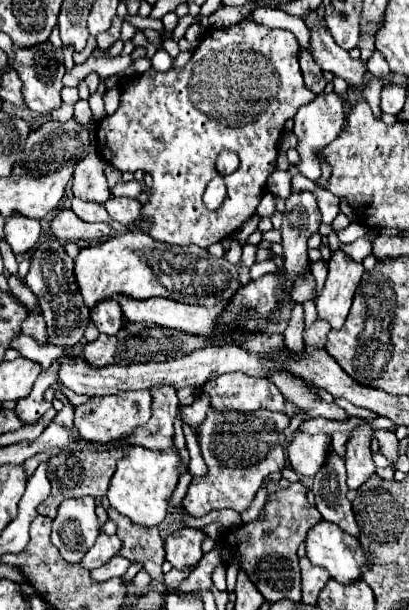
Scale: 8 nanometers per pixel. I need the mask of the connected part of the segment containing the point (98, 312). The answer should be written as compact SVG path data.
M101 300L101 304L91 310L91 320L101 334L117 334L123 326L123 312L117 300Z

